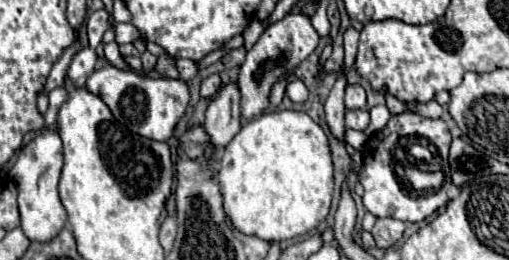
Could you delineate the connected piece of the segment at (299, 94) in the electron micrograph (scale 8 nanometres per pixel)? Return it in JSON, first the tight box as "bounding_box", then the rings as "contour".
{"bounding_box":[286,81,308,103],"contour":[[[292,81],[286,85],[286,95],[294,101],[294,103],[304,103],[308,99],[308,89],[304,87],[302,81]]]}

